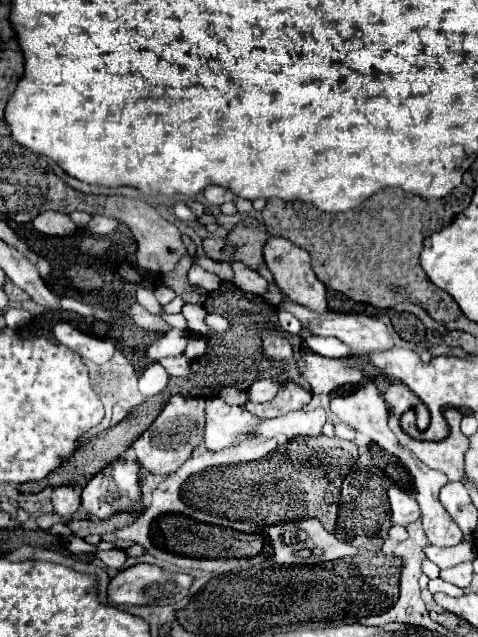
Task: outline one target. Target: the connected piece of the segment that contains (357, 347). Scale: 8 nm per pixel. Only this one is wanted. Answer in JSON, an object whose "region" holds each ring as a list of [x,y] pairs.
{"region":[[[282,294],[282,302],[278,304],[278,312],[284,310],[284,312],[290,312],[292,316],[296,316],[302,324],[302,328],[306,328],[310,334],[314,336],[334,336],[338,338],[342,344],[346,344],[354,358],[362,358],[366,360],[372,352],[378,352],[378,350],[388,350],[394,346],[392,342],[392,336],[388,334],[388,328],[384,322],[376,320],[376,318],[370,318],[370,316],[364,316],[364,314],[346,314],[346,312],[324,312],[324,314],[316,314],[312,310],[308,310],[306,306],[302,304],[296,304],[292,302],[290,298],[286,298]]]}

